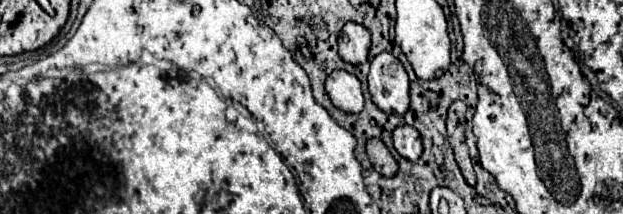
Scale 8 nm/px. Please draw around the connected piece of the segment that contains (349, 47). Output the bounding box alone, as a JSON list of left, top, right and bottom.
[339,23,371,65]

